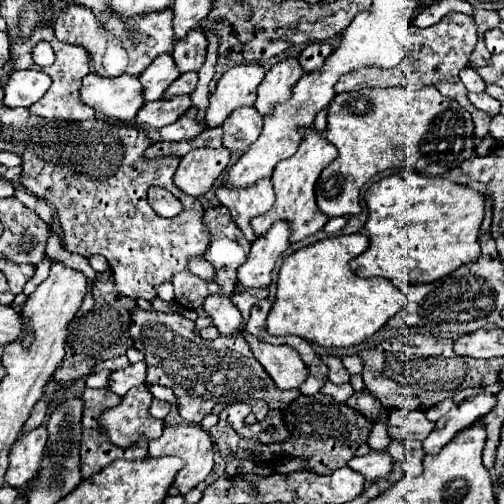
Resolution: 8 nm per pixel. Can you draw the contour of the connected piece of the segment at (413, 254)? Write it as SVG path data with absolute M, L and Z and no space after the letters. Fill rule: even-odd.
M404 171L376 181L366 193L366 201L368 221L364 231L370 247L350 261L350 269L358 277L432 283L480 257L478 231L484 219L484 197L474 189Z

